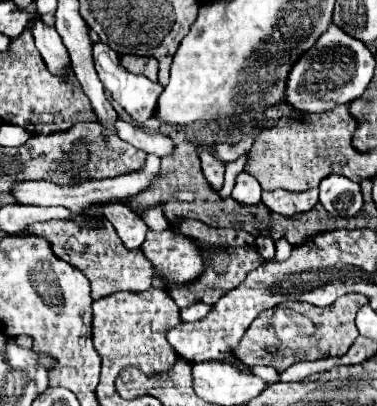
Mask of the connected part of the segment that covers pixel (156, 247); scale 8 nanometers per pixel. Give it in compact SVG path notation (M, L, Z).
M171 228L163 232L149 230L145 242L141 244L141 250L143 254L147 254L147 260L151 262L161 284L191 284L205 270L205 260L197 242L193 238L177 234Z

